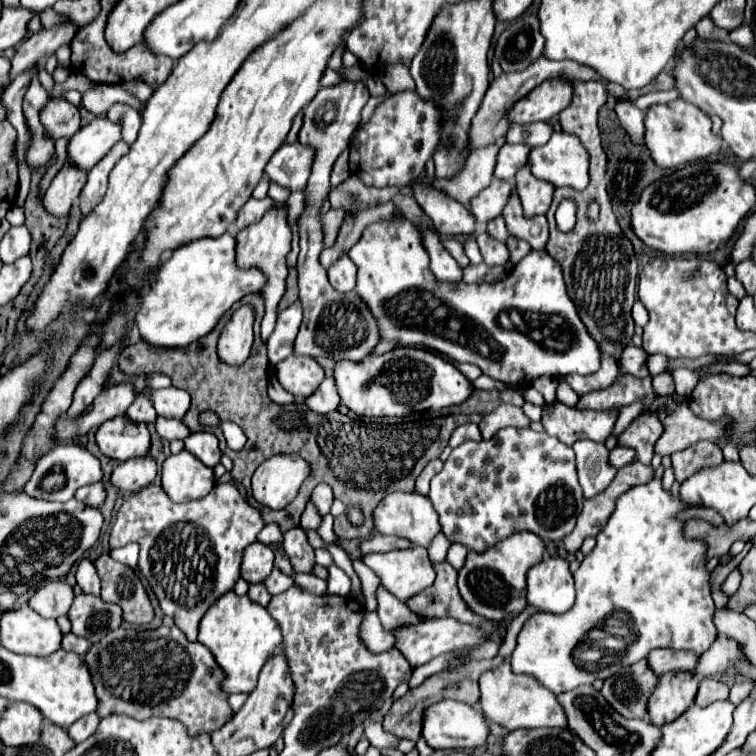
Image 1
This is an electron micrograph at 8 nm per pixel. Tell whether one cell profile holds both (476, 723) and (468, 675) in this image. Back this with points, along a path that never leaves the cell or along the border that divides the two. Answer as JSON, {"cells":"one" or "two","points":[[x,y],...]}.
{"cells":"two","points":[[422,738],[424,713],[427,712],[427,710],[431,708],[432,705],[440,703],[440,701],[454,700],[478,707]]}

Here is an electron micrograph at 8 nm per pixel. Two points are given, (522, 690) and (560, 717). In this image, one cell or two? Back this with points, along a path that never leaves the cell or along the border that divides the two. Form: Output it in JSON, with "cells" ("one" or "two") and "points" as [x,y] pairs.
{"cells":"one","points":[[549,723]]}

